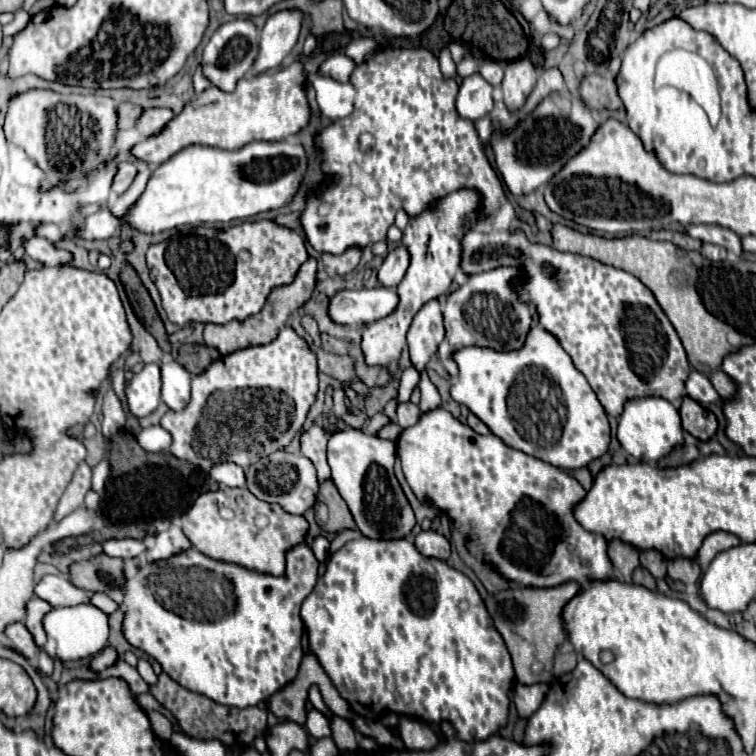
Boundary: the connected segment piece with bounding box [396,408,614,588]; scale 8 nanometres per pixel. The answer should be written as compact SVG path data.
M442 408L422 414L418 424L400 434L396 446L404 476L418 500L428 496L438 508L446 508L456 520L458 532L470 536L474 544L478 544L478 548L470 548L470 552L474 556L484 556L504 578L534 588L552 588L568 580L586 584L590 578L614 578L604 536L584 530L572 516L572 506L584 498L586 490L564 470L506 446L494 434L476 434Z

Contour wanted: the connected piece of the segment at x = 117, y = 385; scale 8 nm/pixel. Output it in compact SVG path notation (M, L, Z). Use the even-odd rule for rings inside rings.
M122 369L117 370L112 380L112 388L115 394L120 398L122 406L124 408L124 412L126 412L127 417L130 417L132 416L132 414L130 414L130 411L128 410L128 405L124 394L125 386L124 376L125 376L124 370Z

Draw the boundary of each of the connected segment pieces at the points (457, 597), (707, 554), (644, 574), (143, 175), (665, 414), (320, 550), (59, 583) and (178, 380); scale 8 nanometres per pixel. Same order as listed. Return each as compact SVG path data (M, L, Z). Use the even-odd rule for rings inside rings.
M360 536L356 540L346 542L330 558L326 574L318 580L314 590L306 596L306 600L302 604L302 620L308 630L310 650L318 656L326 674L332 678L334 686L340 690L342 698L346 698L346 702L350 704L350 708L356 714L366 716L366 718L380 718L386 712L398 712L398 714L408 714L412 718L436 722L436 724L442 720L448 720L456 728L458 738L462 738L466 742L486 740L488 736L496 734L500 726L506 724L508 704L510 704L508 694L510 694L512 680L514 680L514 668L512 668L510 654L504 646L504 640L500 638L500 634L492 626L492 620L488 618L488 612L484 610L484 602L482 602L478 590L474 588L472 580L466 578L462 572L450 568L446 562L442 562L438 558L422 556L412 542L408 542L404 538L400 538L400 540L382 540L382 538L374 540L368 536Z
M712 532L712 534L708 534L702 542L702 548L698 550L698 562L702 558L700 566L706 568L718 552L724 552L724 550L728 550L732 546L738 546L738 544L740 544L740 538L730 534L730 532Z
M640 566L640 568L636 568L636 570L634 570L632 580L634 580L636 584L640 584L640 586L648 588L648 590L656 590L656 578L654 578L654 576L644 568L644 566Z
M148 170L139 171L133 183L125 193L116 197L110 194L107 206L112 210L113 214L116 214L116 216L123 216L134 206L136 200L138 200L145 190L149 174Z
M632 398L626 400L624 412L618 418L618 430L616 438L620 446L632 454L636 460L644 462L658 462L662 456L666 456L674 446L684 442L684 430L680 424L678 410L664 398Z
M316 536L316 538L312 540L312 550L314 550L314 554L316 554L316 558L318 558L320 562L326 560L328 548L330 548L330 540L328 540L326 536Z
M46 574L36 586L34 594L42 600L46 600L50 606L74 606L90 600L90 594L72 586L72 582L66 576L52 576Z
M176 360L162 366L162 400L170 410L182 410L190 398L190 372Z

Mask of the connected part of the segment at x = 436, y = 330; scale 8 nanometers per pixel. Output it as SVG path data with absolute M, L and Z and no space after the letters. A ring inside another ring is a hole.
M434 298L420 308L408 330L410 360L416 370L420 372L424 370L424 366L436 354L442 340L444 340L444 316L440 302Z

